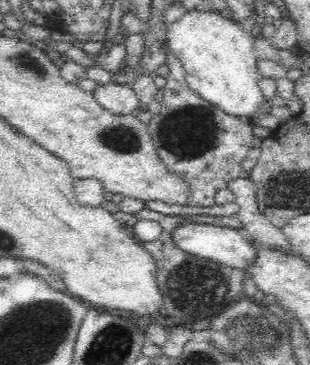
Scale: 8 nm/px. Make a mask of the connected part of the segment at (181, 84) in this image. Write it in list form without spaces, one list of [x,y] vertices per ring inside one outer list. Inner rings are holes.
[[[169,51],[166,57],[169,71],[166,77],[165,87],[160,91],[159,102],[161,110],[153,115],[148,122],[148,130],[153,144],[159,151],[159,158],[163,160],[167,169],[171,172],[185,175],[191,186],[190,206],[210,207],[213,206],[215,194],[224,189],[226,184],[234,178],[242,178],[242,163],[248,152],[252,149],[254,136],[252,128],[254,123],[250,117],[233,117],[223,113],[217,107],[207,103],[198,93],[195,93],[187,83],[185,72],[181,62]]]

